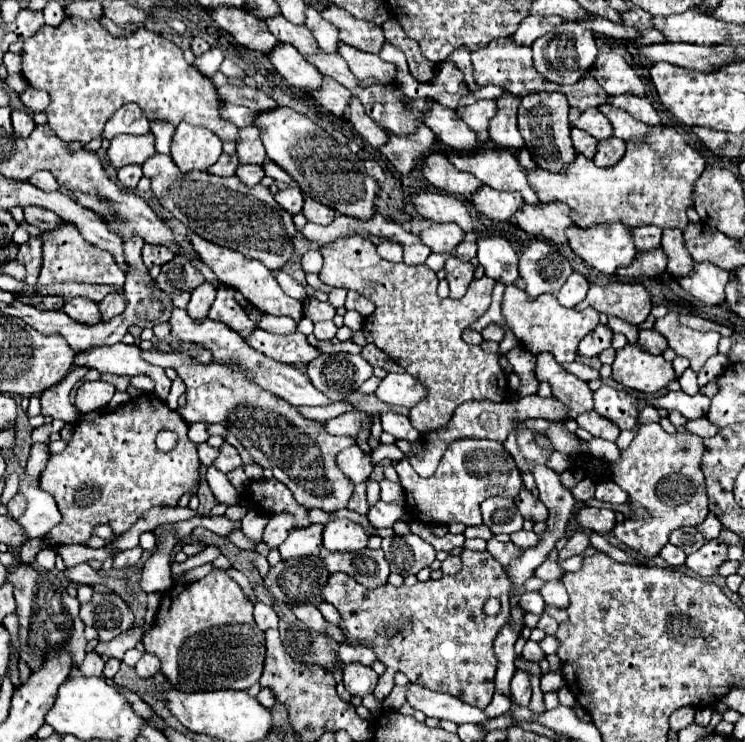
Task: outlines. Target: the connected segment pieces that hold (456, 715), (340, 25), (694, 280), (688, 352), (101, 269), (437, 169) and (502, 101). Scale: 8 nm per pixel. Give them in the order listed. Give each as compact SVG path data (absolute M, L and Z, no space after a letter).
M407 684L407 702L429 718L451 720L455 724L465 724L465 722L479 724L489 720L487 716L483 716L481 708L473 708L461 700L455 700L451 694L431 692L417 684Z
M329 4L321 12L321 16L337 26L341 42L361 52L377 54L381 50L381 44L385 42L381 26L377 26L375 22L367 22L367 20L353 20L353 16L349 16L347 12L341 12L341 8L335 4Z
M693 262L693 272L677 278L677 282L697 300L709 306L717 306L725 302L725 286L729 282L729 272L709 262Z
M669 312L665 318L659 318L655 322L655 330L661 332L669 346L679 354L691 360L691 368L695 372L701 370L701 366L717 354L719 346L719 334L717 332L697 332L679 322L679 316L675 312Z
M63 224L61 228L43 234L43 268L39 284L47 286L53 282L67 282L67 280L83 284L109 284L121 288L125 282L125 272L117 266L111 252L89 244L73 224Z
M431 152L429 156L425 156L421 170L435 188L447 194L459 194L467 198L481 186L477 178L469 176L467 172L459 172L453 164L449 164L447 156L441 152Z
M503 92L503 96L499 96L495 102L497 114L489 124L489 136L493 144L507 150L523 148L523 138L517 130L517 108L521 98L511 92Z

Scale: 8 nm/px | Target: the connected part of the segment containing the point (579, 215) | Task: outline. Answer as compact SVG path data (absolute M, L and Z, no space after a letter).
M653 126L645 140L627 140L625 156L619 160L617 166L599 168L585 156L577 154L573 164L565 166L561 172L549 172L543 168L525 170L529 184L537 192L541 202L565 202L575 218L575 224L581 228L589 228L591 224L605 224L605 222L621 222L629 228L655 224L659 228L685 228L689 224L687 208L693 206L691 194L697 176L705 170L705 160L683 140L683 136L673 126Z

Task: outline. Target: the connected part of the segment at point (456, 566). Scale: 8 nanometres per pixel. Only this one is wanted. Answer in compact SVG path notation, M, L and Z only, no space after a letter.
M449 554L447 560L441 564L441 572L443 574L457 574L459 570L461 570L461 558L459 556Z

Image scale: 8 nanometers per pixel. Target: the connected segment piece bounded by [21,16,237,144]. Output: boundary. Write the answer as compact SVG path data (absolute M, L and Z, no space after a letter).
M69 16L59 28L45 26L39 34L27 38L21 58L23 78L31 86L49 92L51 102L47 106L47 124L65 142L77 140L81 144L87 144L93 138L101 136L111 114L115 114L123 104L129 102L135 102L149 120L167 120L173 126L177 126L179 122L189 122L193 126L209 128L221 140L237 142L237 126L219 116L219 96L211 80L203 76L195 66L189 66L183 60L183 52L173 42L147 28L139 28L129 38L115 38L105 26L101 26L99 20Z

